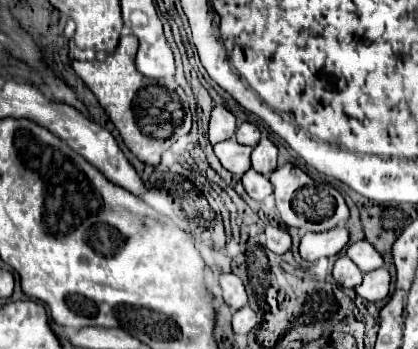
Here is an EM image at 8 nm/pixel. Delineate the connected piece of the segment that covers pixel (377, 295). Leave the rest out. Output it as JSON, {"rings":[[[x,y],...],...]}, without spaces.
{"rings":[[[385,267],[375,269],[373,273],[363,275],[363,283],[357,285],[355,293],[359,297],[363,297],[365,301],[371,301],[371,303],[381,301],[389,295],[389,279],[391,277],[389,277],[389,271]]]}

